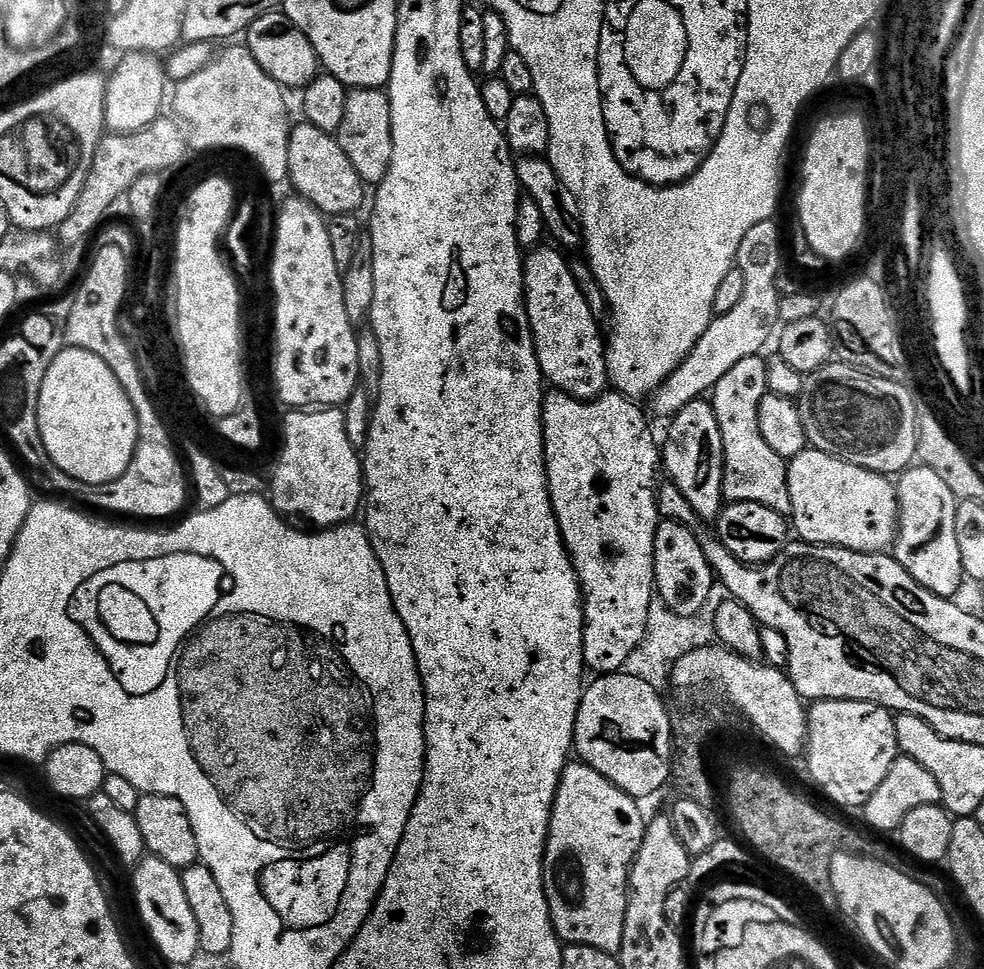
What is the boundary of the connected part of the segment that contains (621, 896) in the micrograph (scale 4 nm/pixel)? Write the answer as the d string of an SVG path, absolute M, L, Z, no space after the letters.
M572 762L564 769L560 785L556 791L556 800L552 804L552 817L548 823L548 841L544 847L544 893L548 899L548 913L552 916L552 924L556 928L556 935L560 937L561 941L568 944L590 946L603 952L619 953L622 946L622 930L626 922L626 906L628 905L628 876L632 872L632 864L635 862L638 850L644 841L646 816L640 813L640 808L641 805L637 801L622 790L618 790L618 786L614 786L614 782L602 778L602 774L598 774L589 764Z

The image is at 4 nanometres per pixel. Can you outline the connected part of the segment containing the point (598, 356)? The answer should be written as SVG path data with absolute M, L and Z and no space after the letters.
M537 246L524 256L524 309L528 311L540 373L553 389L570 394L576 400L597 399L610 384L604 358L606 340L602 335L602 328L600 332L599 326L596 325L599 324L598 317L590 310L578 282L574 282L574 274L570 270L565 253L555 247L544 247Z

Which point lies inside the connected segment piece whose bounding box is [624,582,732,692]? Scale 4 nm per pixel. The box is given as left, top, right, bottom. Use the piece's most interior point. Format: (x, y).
(669, 637)

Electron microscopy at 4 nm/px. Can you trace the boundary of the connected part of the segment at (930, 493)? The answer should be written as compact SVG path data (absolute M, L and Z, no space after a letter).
M921 464L906 468L899 475L896 485L896 494L899 498L899 522L892 555L920 586L945 598L955 597L955 592L966 580L960 547L958 539L956 539L956 512L959 506L956 495L953 494L946 482L935 474L934 470Z

